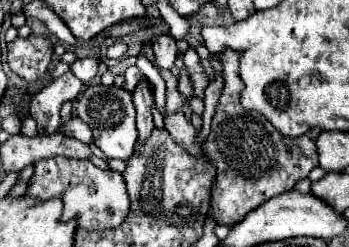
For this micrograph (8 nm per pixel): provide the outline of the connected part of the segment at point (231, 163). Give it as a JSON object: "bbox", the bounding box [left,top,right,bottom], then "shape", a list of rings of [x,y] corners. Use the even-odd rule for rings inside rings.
{"bbox":[202,50,320,226],"shape":[[[224,50],[220,60],[226,82],[212,118],[212,132],[204,140],[202,150],[216,168],[216,182],[212,188],[208,216],[214,218],[220,226],[234,226],[262,202],[292,190],[298,180],[306,178],[308,172],[318,166],[316,138],[320,130],[312,128],[298,138],[280,136],[262,114],[244,110],[240,106],[238,94],[244,86],[238,76],[238,54],[234,50]]]}

